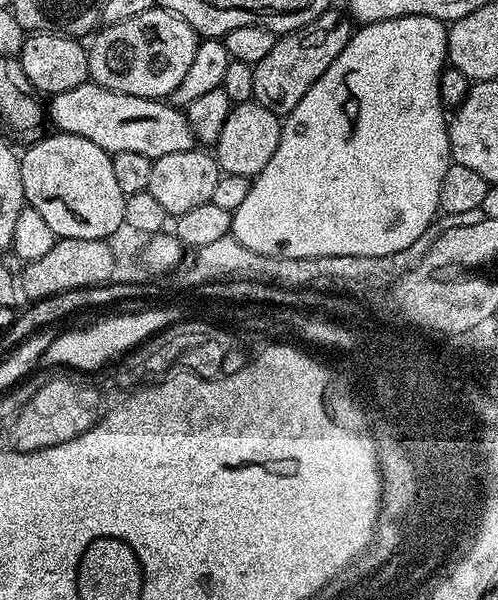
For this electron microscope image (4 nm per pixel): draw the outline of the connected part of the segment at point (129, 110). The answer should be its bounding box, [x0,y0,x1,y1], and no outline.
[49,81,197,161]

